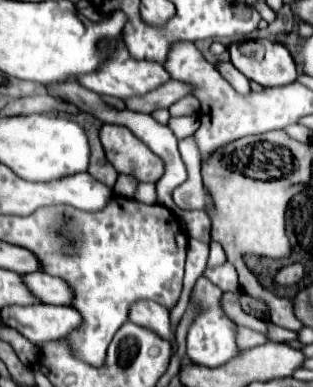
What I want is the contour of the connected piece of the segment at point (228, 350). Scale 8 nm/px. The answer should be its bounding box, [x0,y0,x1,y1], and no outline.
[187,277,241,367]

